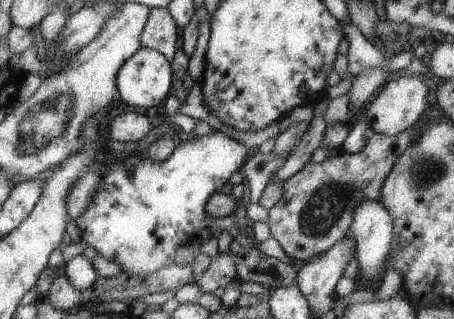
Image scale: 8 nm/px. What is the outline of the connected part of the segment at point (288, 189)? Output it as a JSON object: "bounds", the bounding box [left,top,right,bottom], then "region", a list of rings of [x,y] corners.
{"bounds":[269,117,425,261],"region":[[[423,117],[411,128],[395,136],[375,134],[367,140],[357,154],[344,153],[334,158],[334,152],[319,164],[310,161],[283,183],[280,201],[269,209],[269,228],[292,261],[309,261],[311,257],[323,255],[334,244],[350,234],[354,210],[366,200],[379,200],[380,190],[386,176],[399,155],[417,138],[425,124]]]}

